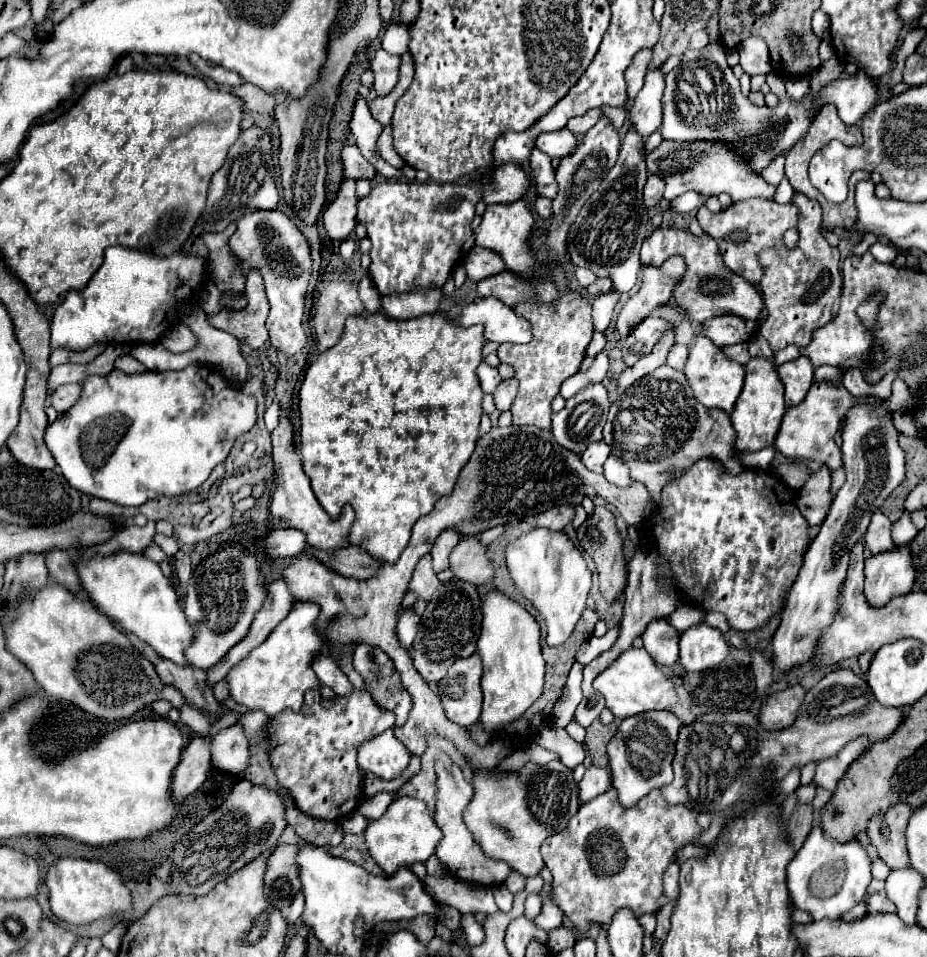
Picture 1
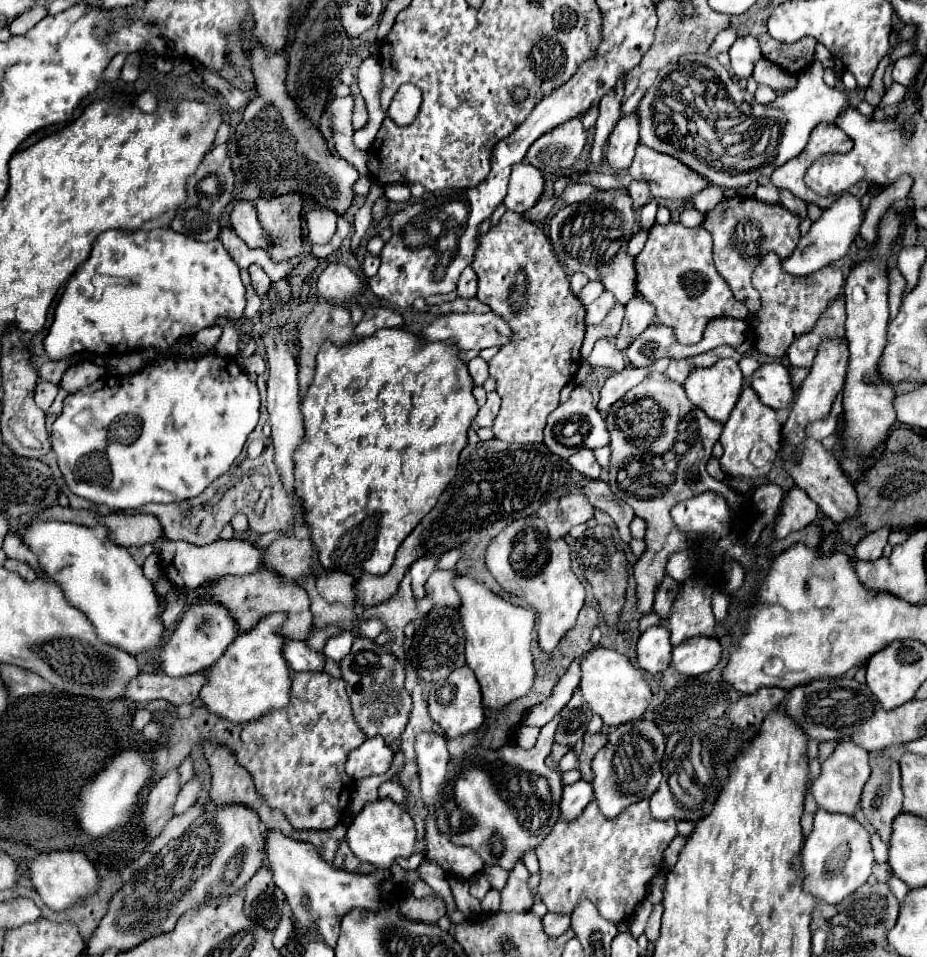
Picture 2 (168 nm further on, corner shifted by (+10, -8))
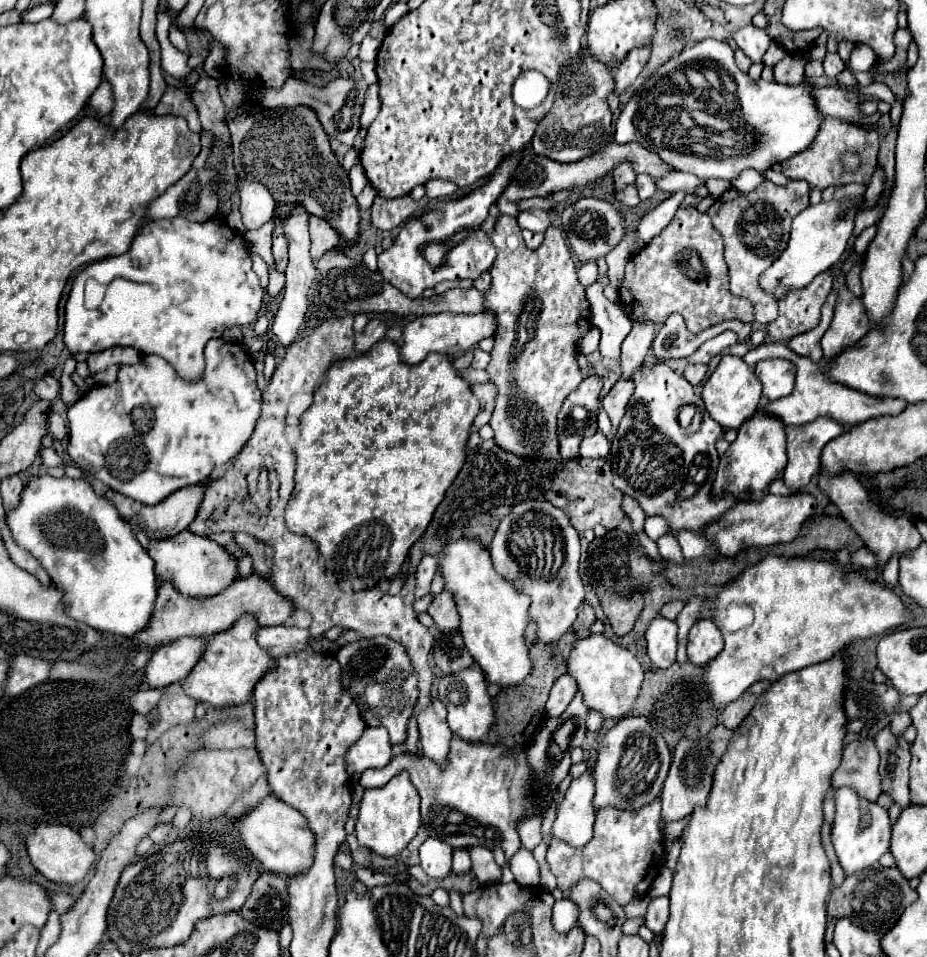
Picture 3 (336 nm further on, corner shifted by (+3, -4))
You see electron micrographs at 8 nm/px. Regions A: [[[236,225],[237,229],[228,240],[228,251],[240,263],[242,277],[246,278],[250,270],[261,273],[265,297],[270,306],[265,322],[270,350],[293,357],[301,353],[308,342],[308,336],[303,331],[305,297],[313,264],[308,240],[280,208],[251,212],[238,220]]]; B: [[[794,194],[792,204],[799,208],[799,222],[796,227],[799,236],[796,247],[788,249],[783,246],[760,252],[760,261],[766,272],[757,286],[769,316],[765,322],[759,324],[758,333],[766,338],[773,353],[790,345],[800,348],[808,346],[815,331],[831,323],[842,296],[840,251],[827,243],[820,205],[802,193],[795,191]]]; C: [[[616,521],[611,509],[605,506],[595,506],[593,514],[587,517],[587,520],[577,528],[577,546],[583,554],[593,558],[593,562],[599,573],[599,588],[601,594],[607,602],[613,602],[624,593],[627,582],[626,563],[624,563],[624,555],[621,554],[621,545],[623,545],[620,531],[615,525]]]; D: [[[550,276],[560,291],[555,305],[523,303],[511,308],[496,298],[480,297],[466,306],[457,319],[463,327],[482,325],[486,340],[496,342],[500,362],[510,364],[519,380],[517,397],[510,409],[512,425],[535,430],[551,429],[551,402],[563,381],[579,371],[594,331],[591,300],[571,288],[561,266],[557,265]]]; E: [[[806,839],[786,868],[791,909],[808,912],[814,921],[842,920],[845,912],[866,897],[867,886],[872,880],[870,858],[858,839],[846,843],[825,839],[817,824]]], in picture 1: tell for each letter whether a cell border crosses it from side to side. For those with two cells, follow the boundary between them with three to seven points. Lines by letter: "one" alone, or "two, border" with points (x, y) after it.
A: one
B: one
C: one
D: two, border (513, 309), (530, 323), (531, 338), (526, 343), (503, 342), (497, 346)
E: one

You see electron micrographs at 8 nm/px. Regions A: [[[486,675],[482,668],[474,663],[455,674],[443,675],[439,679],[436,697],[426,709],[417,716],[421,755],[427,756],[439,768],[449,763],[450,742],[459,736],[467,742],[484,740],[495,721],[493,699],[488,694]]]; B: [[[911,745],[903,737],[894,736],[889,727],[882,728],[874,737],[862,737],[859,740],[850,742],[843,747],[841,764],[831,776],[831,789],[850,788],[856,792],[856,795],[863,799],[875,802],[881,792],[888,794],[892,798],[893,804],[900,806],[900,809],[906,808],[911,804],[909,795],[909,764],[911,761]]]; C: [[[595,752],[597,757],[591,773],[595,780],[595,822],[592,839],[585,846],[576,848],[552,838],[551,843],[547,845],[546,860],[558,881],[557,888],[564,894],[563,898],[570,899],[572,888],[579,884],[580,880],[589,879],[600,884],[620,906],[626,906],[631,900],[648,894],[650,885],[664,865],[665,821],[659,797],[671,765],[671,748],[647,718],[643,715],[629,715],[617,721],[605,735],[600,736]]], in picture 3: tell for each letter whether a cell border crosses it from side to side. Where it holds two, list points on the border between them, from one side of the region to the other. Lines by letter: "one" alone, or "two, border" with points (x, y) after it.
A: two, border (435, 697), (445, 707), (447, 724), (455, 734)
B: two, border (873, 737), (873, 744), (880, 759), (878, 773), (881, 791)
C: two, border (658, 798), (656, 797), (635, 810), (605, 806), (595, 811)

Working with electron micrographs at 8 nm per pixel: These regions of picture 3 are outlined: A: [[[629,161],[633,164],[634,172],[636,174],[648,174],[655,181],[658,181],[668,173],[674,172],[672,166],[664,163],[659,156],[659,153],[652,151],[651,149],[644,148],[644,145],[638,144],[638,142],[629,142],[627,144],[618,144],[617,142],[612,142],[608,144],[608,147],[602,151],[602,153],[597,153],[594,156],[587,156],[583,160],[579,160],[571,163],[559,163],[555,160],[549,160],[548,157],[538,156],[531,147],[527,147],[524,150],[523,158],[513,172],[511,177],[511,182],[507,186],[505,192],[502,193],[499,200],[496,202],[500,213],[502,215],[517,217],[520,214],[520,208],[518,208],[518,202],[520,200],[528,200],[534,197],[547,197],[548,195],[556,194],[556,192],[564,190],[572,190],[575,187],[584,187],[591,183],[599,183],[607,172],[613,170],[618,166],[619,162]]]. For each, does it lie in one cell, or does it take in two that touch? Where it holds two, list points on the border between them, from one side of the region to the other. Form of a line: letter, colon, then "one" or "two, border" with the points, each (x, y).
A: one

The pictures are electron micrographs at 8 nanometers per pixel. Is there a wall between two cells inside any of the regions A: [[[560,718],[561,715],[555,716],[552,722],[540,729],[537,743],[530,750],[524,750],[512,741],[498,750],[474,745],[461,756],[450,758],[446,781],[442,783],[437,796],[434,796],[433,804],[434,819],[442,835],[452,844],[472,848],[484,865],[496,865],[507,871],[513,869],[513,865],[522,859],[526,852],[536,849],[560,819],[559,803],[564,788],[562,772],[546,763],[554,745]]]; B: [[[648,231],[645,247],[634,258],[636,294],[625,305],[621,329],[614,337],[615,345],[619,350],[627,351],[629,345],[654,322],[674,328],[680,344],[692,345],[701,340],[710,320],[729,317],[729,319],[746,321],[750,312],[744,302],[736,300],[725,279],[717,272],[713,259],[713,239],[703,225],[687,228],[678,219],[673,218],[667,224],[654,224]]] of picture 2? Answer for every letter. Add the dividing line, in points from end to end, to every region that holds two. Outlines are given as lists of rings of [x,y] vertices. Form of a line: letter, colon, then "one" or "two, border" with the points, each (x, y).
A: one
B: two, border (636, 293), (653, 307), (655, 321)

